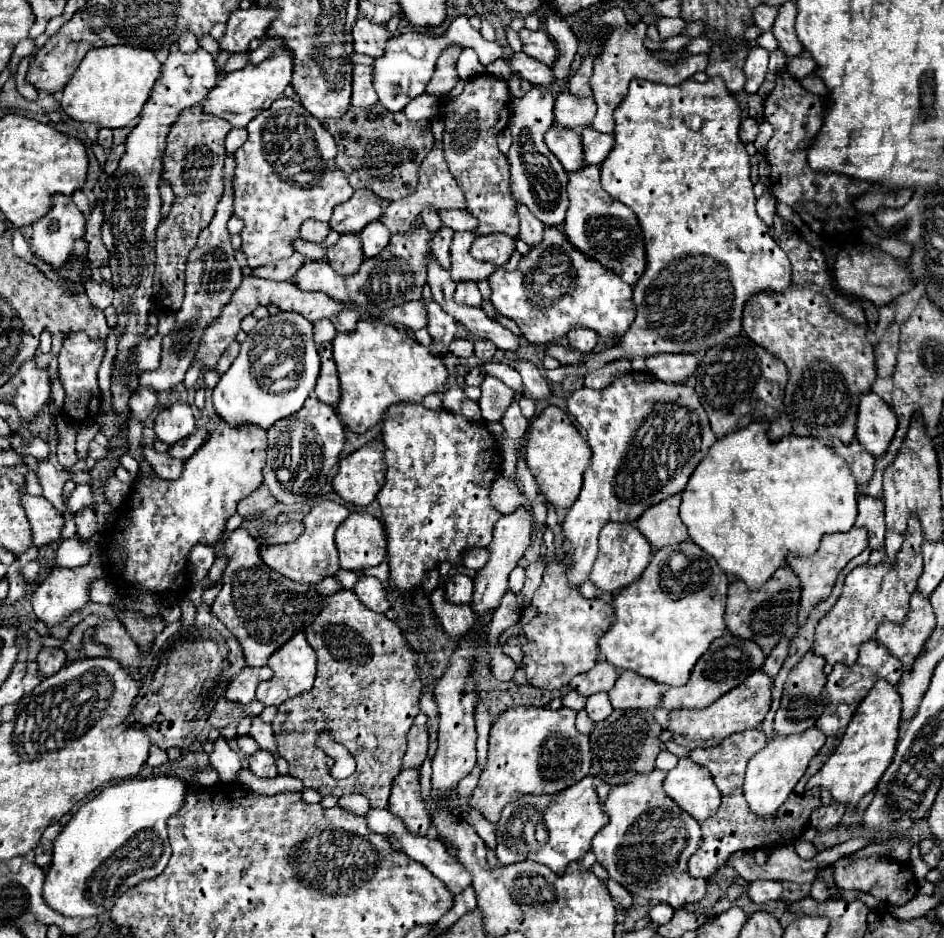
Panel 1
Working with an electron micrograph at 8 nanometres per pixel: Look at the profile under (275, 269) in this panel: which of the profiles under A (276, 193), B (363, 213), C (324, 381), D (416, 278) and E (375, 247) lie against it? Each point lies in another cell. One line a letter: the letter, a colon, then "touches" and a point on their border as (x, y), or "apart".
A: touches (272, 262)
B: apart
C: apart
D: touches (296, 270)
E: apart

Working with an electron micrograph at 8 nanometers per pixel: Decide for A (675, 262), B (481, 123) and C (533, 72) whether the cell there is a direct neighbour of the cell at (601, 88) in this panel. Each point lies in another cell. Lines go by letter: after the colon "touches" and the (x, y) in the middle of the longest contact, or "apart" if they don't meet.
A: touches (628, 90)
B: apart
C: apart

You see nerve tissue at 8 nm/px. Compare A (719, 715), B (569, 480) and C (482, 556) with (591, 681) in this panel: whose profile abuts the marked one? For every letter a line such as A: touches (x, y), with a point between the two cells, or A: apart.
A: apart
B: apart
C: apart

